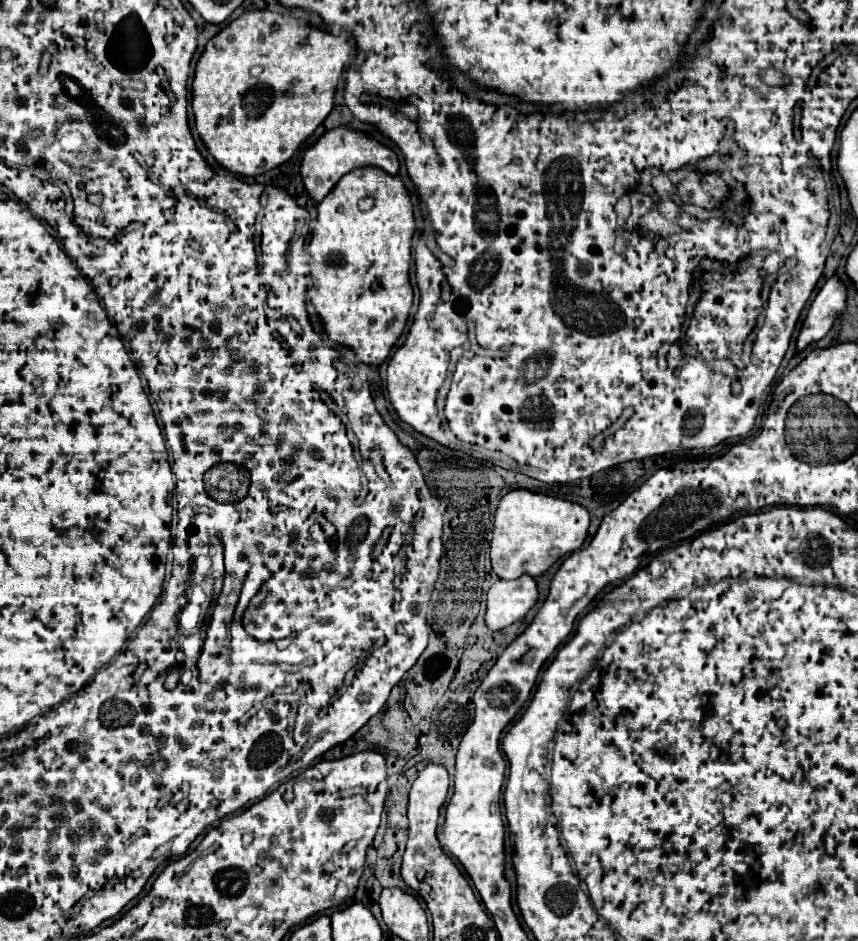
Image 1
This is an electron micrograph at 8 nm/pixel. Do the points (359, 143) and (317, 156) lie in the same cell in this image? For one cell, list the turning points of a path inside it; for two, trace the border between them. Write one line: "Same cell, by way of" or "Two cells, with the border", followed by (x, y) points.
Same cell, by way of (338, 154)

